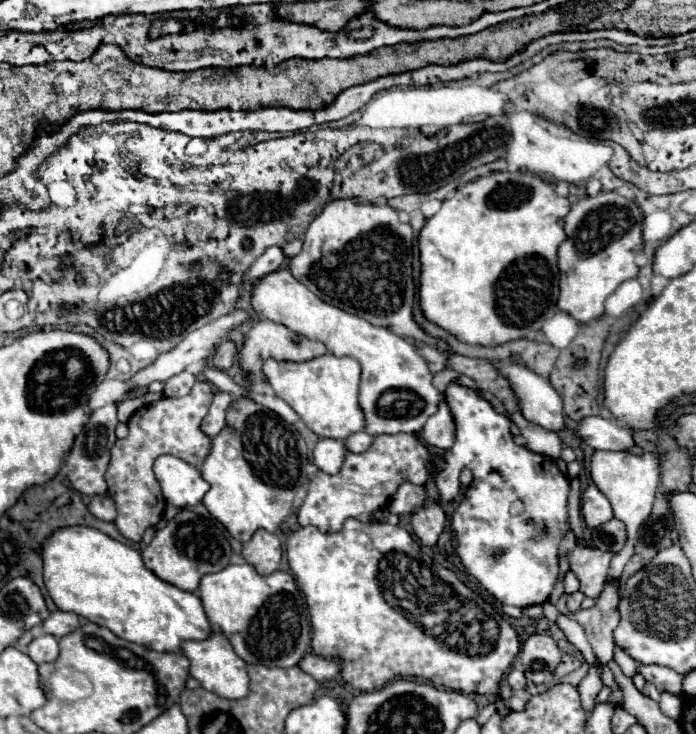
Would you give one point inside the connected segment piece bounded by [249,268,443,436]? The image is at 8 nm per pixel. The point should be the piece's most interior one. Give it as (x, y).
(396, 395)

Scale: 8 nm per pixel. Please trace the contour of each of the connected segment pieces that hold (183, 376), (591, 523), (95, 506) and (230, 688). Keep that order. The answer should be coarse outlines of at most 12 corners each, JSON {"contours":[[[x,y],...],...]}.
{"contours":[[[179,372],[165,382],[165,396],[185,396],[195,384],[191,372]],[[593,484],[581,496],[587,528],[613,518],[609,500]],[[93,496],[89,512],[103,522],[117,516],[109,496]],[[223,632],[187,640],[191,676],[221,698],[249,692],[247,664]]]}

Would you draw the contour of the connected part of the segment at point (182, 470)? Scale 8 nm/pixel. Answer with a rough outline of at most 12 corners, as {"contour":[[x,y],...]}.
{"contour":[[177,456],[153,470],[165,500],[199,504],[209,490],[199,470]]}

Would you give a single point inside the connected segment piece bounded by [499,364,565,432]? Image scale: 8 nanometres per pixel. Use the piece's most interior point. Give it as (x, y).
(540, 404)

